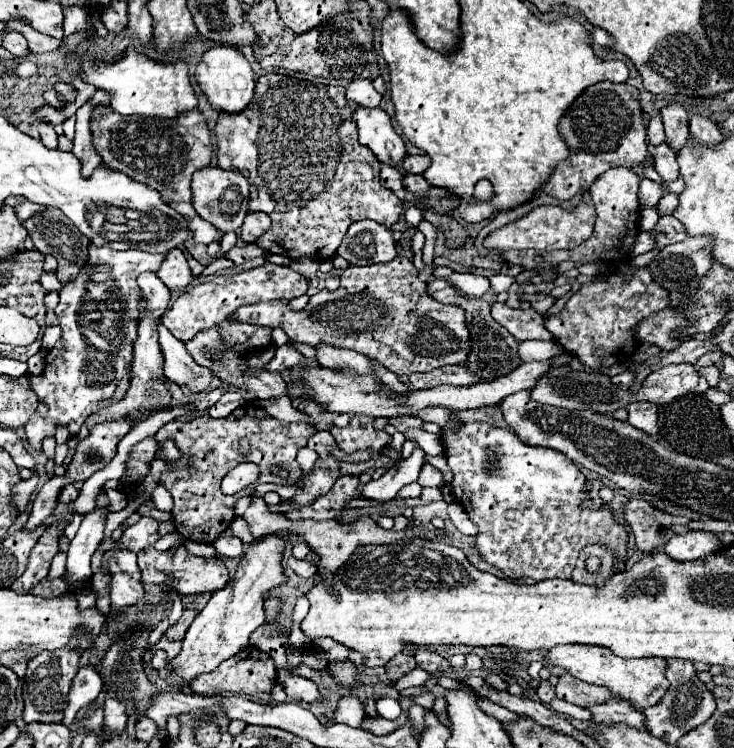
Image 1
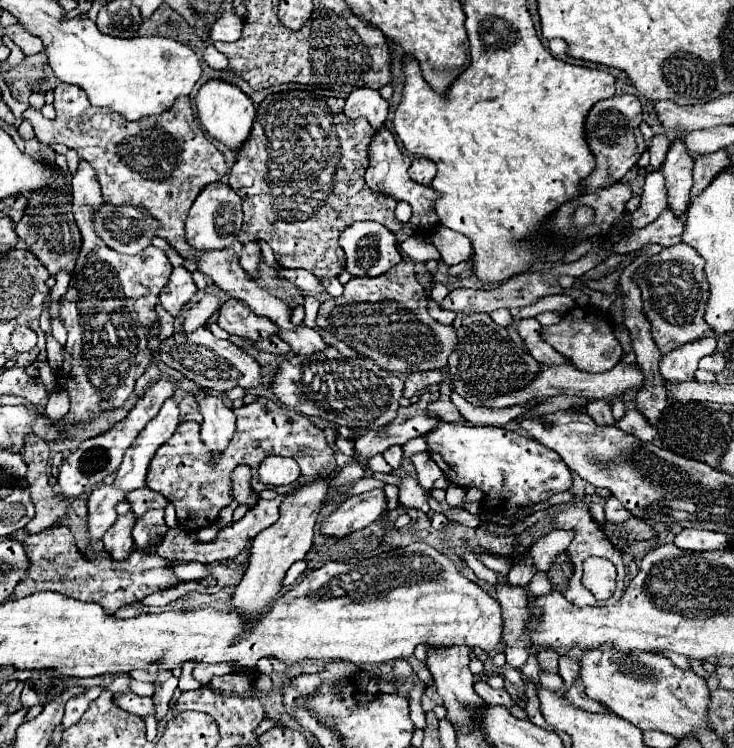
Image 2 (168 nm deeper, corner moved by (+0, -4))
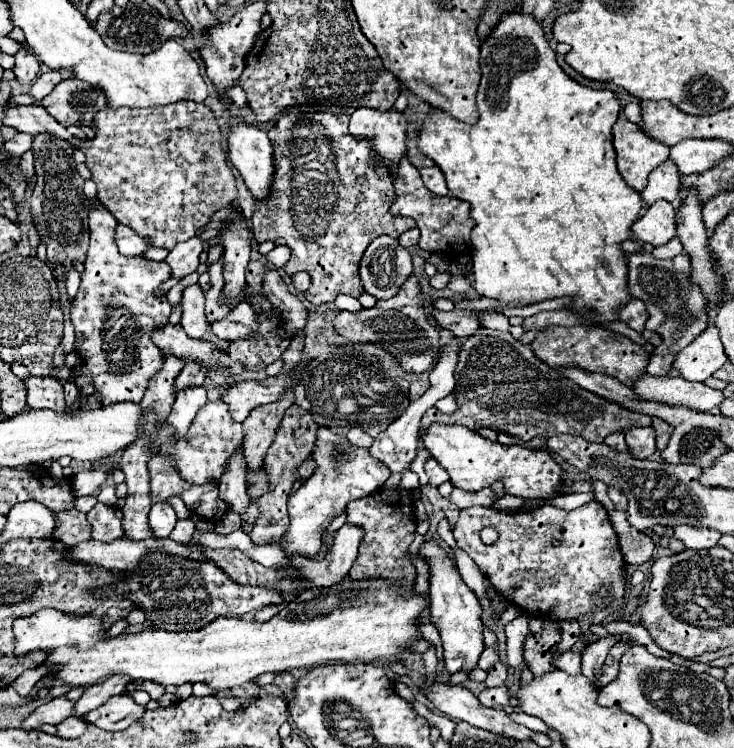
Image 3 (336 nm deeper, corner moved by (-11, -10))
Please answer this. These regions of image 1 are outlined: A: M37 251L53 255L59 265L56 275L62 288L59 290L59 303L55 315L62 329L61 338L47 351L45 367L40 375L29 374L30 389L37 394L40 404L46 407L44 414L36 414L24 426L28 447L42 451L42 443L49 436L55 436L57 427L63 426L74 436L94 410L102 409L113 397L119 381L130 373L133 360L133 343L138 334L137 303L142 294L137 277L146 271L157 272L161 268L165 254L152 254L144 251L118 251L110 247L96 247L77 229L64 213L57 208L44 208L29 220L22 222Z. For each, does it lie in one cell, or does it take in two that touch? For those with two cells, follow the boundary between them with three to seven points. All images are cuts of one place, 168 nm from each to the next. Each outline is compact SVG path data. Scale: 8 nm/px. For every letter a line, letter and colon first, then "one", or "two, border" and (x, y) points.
A: two, border (91, 243), (88, 246), (86, 263), (78, 275), (62, 286)

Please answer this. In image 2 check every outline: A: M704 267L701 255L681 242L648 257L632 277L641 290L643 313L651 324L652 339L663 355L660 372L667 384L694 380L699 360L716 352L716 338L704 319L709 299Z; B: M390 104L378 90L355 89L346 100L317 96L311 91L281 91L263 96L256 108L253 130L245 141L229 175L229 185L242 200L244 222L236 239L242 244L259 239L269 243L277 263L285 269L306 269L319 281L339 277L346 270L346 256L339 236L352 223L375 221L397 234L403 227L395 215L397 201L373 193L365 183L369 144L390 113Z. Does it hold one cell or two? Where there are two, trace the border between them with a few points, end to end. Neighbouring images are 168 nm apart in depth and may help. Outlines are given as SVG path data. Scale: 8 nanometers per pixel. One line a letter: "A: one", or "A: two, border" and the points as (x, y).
A: two, border (711, 335), (695, 338), (672, 348), (663, 355)
B: two, border (345, 100), (342, 112), (348, 118), (362, 116), (376, 131)

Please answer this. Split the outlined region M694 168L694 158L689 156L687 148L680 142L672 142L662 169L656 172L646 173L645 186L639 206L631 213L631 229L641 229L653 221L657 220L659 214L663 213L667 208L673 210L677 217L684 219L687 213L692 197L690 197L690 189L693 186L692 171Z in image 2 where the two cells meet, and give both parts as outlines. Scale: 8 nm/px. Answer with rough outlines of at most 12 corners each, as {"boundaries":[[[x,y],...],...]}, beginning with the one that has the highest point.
{"boundaries":[[[672,142],[662,172],[667,207],[682,219],[692,199],[694,158]],[[662,169],[646,173],[631,229],[657,220],[667,207]]]}

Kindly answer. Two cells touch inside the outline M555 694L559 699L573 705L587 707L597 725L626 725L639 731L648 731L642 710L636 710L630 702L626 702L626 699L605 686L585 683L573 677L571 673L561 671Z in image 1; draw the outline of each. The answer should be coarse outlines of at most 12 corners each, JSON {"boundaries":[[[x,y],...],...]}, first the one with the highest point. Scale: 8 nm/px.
{"boundaries":[[[559,673],[555,694],[585,708],[626,701],[605,686]],[[609,701],[588,708],[592,719],[613,727],[648,731],[642,710]]]}

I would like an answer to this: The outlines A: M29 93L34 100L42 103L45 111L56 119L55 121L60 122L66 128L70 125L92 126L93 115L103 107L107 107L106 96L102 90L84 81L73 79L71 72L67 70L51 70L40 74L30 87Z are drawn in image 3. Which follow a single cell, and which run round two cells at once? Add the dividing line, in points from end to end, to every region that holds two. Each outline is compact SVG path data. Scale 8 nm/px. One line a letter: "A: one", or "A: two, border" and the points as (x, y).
A: two, border (71, 77), (60, 80), (49, 93), (39, 100)

